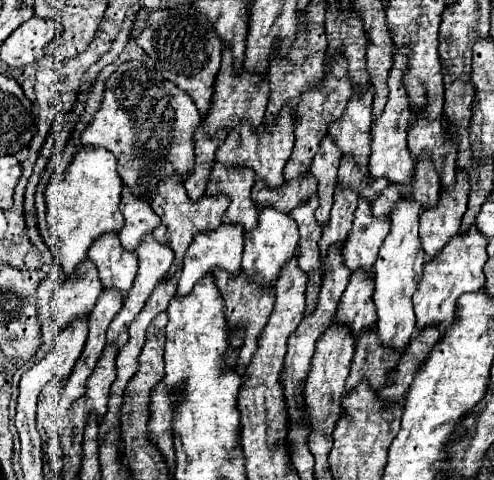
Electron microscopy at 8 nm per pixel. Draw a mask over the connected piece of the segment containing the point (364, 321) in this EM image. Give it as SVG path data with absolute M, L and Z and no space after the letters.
M365 272L351 274L335 316L349 324L355 336L375 324L377 310L373 308L373 276L365 276Z

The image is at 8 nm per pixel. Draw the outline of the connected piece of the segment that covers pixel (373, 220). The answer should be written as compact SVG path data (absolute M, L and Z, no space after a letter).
M359 198L359 208L355 210L353 226L349 232L349 240L343 244L343 258L351 270L363 268L371 272L379 246L383 244L385 234L389 232L389 218L377 218L371 212L371 202Z

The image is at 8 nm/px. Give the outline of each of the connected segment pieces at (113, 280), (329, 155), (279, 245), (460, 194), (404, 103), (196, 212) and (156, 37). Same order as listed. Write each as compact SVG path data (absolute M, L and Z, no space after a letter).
M109 232L109 236L99 236L91 244L89 258L99 270L101 284L105 288L119 288L125 296L135 280L137 254L121 248L117 234Z
M325 136L319 144L319 152L313 158L313 164L309 168L309 172L319 180L319 208L315 212L315 218L321 226L325 226L329 222L329 212L333 206L333 190L337 184L337 168L339 168L339 160L341 160L343 152L337 148L337 144L333 144L333 140L329 140L329 136Z
M263 208L259 212L257 226L245 234L245 250L243 250L241 268L251 276L253 284L273 286L281 272L281 266L295 256L297 244L299 244L299 232L291 216L285 216L283 212L277 212L273 208Z
M457 172L457 180L449 192L439 192L437 208L427 208L419 216L419 236L429 258L437 256L441 248L459 232L461 218L467 210L469 180L467 172Z
M397 52L389 74L389 100L385 104L383 114L373 124L373 142L371 142L371 158L369 158L371 176L373 178L385 176L389 182L395 182L395 184L409 184L413 178L413 166L415 166L415 160L409 156L409 150L407 150L409 98L405 96L405 86L401 84L403 74L405 74L405 52Z
M165 178L165 180L161 180L161 188L157 188L157 194L153 194L151 206L157 212L157 216L161 218L161 224L153 232L153 236L173 248L175 260L173 260L173 266L169 272L177 272L183 264L185 250L189 248L193 236L203 230L213 230L213 228L217 228L217 224L221 224L221 218L229 206L229 198L227 196L201 196L201 200L189 200L181 180Z
M183 4L177 8L155 10L147 14L147 22L143 32L135 38L143 52L153 60L155 68L177 88L193 98L199 108L201 118L207 116L213 98L213 82L221 66L221 50L223 42L213 32L213 22L207 16L201 16L195 4Z

